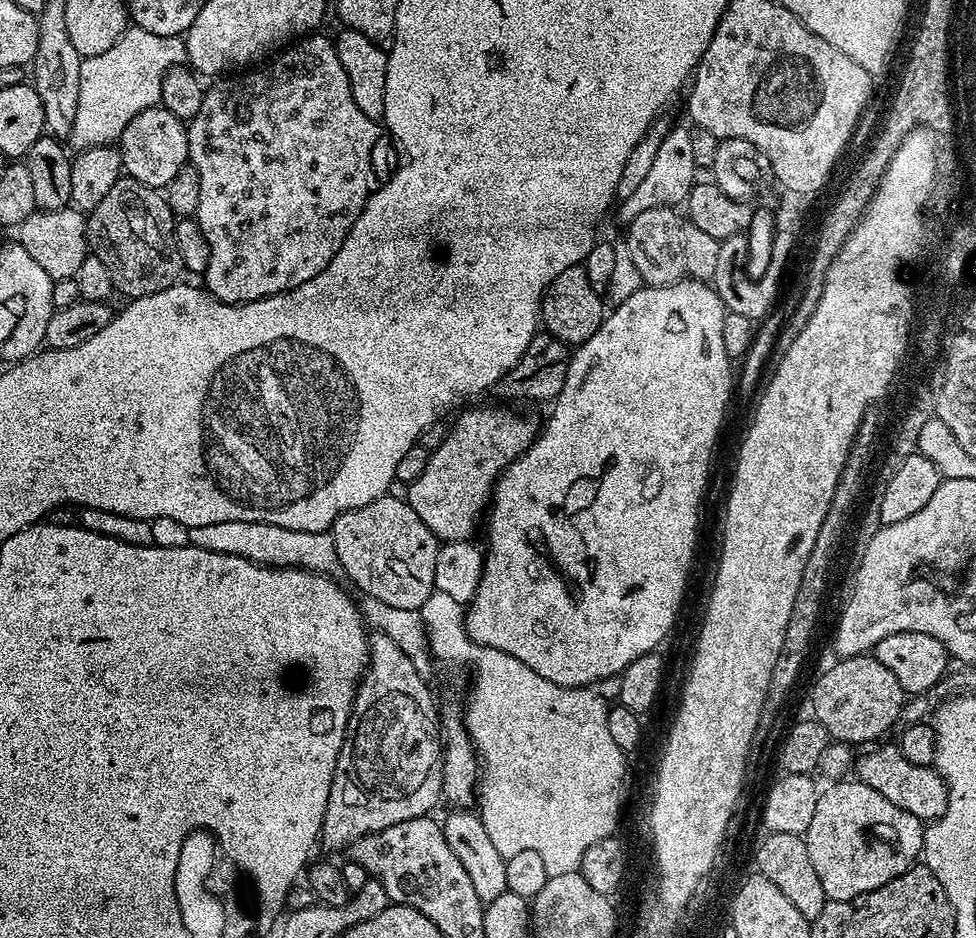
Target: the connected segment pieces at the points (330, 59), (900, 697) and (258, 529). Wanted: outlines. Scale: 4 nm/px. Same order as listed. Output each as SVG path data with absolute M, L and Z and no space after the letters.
M309 34L297 39L271 62L255 70L245 71L245 76L236 76L233 80L217 79L213 83L217 84L213 88L209 87L204 93L202 110L198 110L193 120L187 121L188 158L194 170L198 170L198 206L194 219L198 226L202 226L206 242L210 242L210 262L202 274L202 284L223 304L249 304L255 300L288 292L291 288L302 286L302 282L310 282L310 278L314 278L314 274L321 272L332 261L334 254L338 254L338 246L342 246L350 226L366 206L368 197L372 195L377 183L376 176L372 173L372 151L380 140L380 132L382 136L381 125L358 110L346 71L343 70L336 53L335 43L320 35Z
M865 654L862 656L846 656L835 661L837 664L833 668L828 668L820 677L816 680L816 685L812 688L812 712L811 715L817 720L822 726L826 726L829 737L833 741L839 742L841 744L850 744L853 746L859 746L859 744L866 744L870 740L879 741L881 738L879 736L884 736L888 731L891 730L895 724L898 724L900 720L900 712L904 709L904 701L906 699L906 693L903 686L898 682L898 678L894 678L893 672L886 666L882 666L882 662L878 662L875 655Z
M214 522L214 526L187 529L186 536L187 543L193 548L234 554L252 560L255 564L266 564L274 568L307 568L310 572L332 574L340 567L331 531L286 530L282 526L258 522Z

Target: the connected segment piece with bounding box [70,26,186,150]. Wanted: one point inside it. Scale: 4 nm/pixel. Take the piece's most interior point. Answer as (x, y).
(123, 81)

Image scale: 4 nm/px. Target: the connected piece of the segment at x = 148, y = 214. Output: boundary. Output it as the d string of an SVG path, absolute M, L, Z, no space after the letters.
M122 178L114 182L106 198L102 198L102 202L98 202L98 206L94 206L94 210L87 213L86 219L91 255L102 258L106 270L110 270L113 289L117 293L121 292L124 298L135 298L166 290L181 279L182 269L172 233L174 217L167 199L157 189L147 188L142 182L131 178Z

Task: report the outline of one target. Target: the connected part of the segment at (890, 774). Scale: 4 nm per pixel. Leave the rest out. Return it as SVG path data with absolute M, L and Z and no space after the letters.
M899 743L883 744L876 746L881 746L881 748L876 748L873 752L868 752L865 756L861 755L857 759L854 765L855 779L870 786L870 790L878 790L878 794L882 794L882 798L886 798L889 802L894 802L894 806L914 814L914 818L918 818L921 822L931 822L939 818L948 809L948 784L944 781L943 776L936 771L935 767L914 766L914 762L910 762L910 758L906 758L902 754Z

